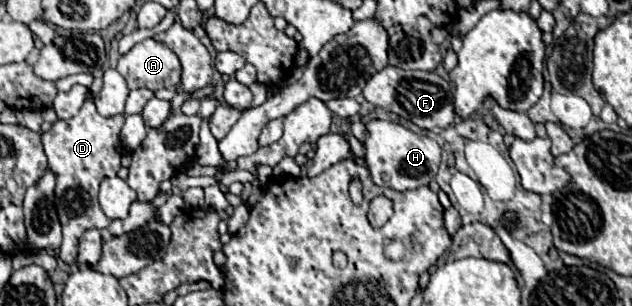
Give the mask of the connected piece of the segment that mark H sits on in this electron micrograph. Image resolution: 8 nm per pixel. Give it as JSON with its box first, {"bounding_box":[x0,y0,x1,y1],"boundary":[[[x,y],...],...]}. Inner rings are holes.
{"bounding_box":[364,119,442,191],"boundary":[[[374,119],[366,127],[368,127],[368,139],[364,143],[366,147],[364,159],[376,185],[386,185],[396,191],[408,191],[408,189],[428,185],[436,177],[438,165],[442,159],[442,149],[434,139],[426,135],[418,135],[390,121]]]}

